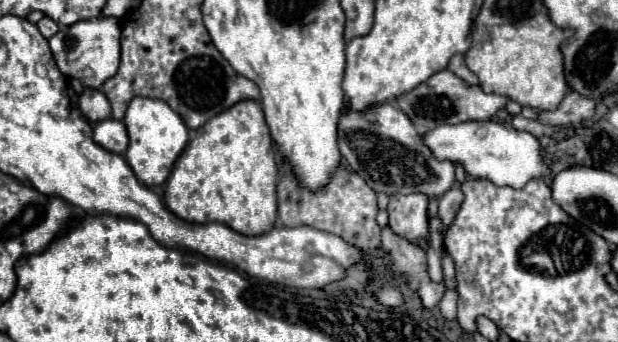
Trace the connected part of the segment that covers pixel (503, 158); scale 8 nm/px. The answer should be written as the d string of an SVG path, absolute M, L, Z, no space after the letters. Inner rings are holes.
M490 119L486 123L458 123L458 125L450 125L450 127L436 127L434 131L424 135L426 145L434 151L434 155L438 155L438 159L450 159L452 163L460 163L468 175L476 177L476 179L488 179L498 187L512 187L512 189L522 189L528 181L532 179L544 179L546 175L550 175L550 167L544 163L542 157L542 145L538 141L538 137L534 137L528 131L516 131L512 127L506 127L504 123Z

